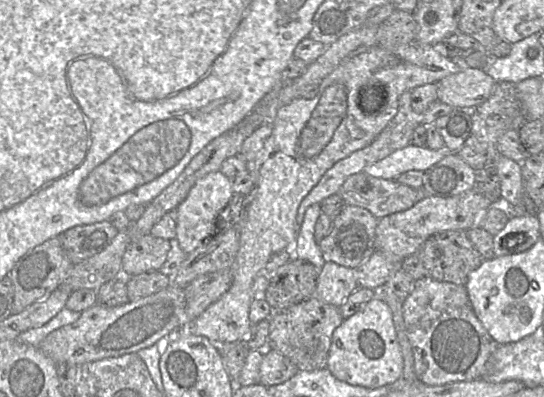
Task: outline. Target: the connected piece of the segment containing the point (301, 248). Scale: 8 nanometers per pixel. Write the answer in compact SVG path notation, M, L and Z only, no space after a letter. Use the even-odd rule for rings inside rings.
M312 204L307 208L304 220L291 248L293 257L307 259L320 271L325 264L325 260L323 259L319 244L314 238L314 230L316 221L321 213L320 204Z

